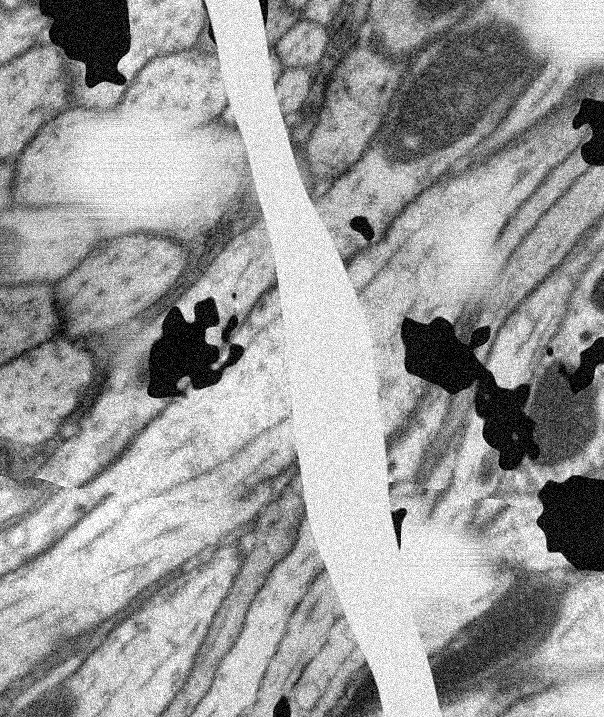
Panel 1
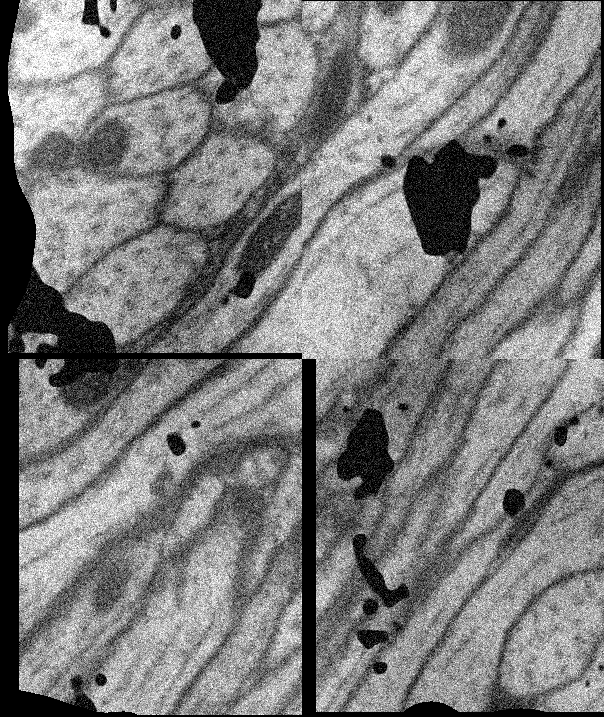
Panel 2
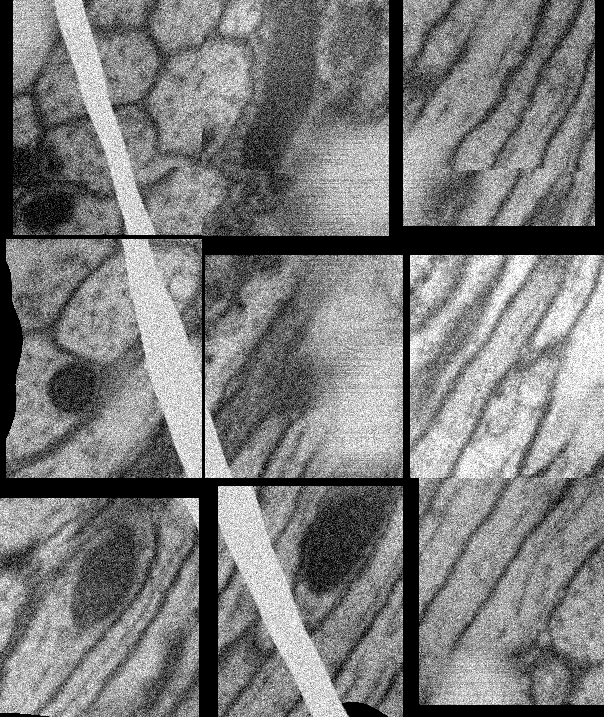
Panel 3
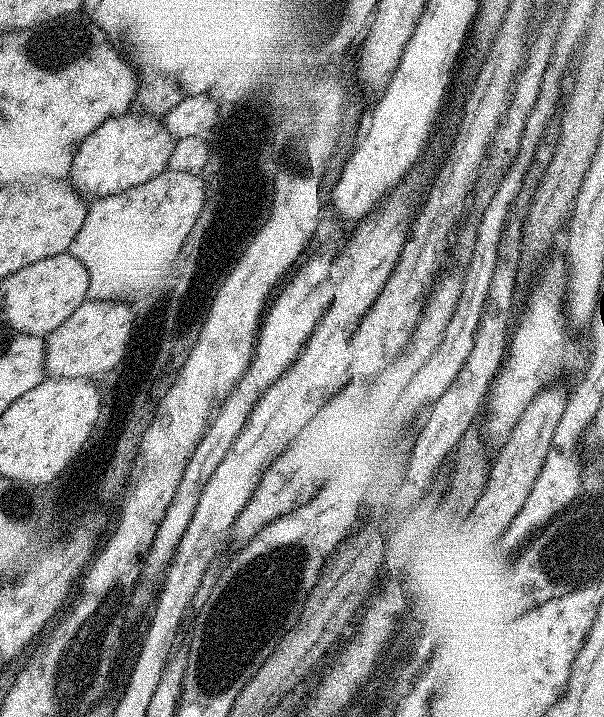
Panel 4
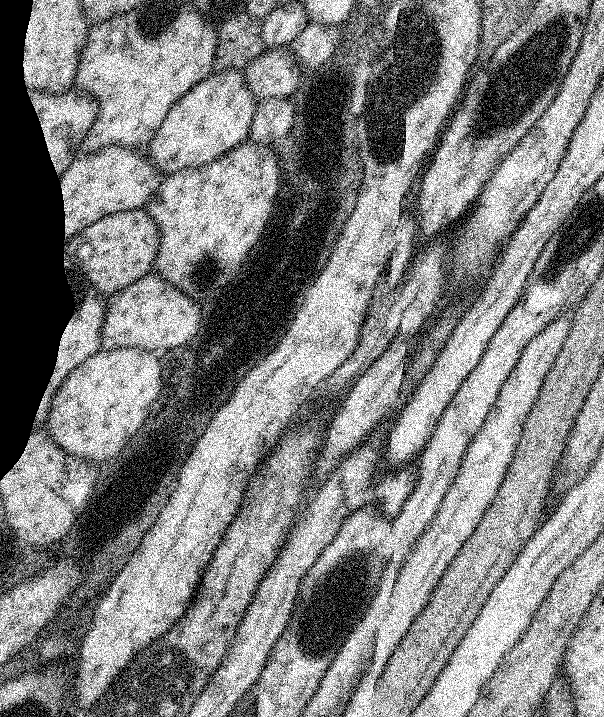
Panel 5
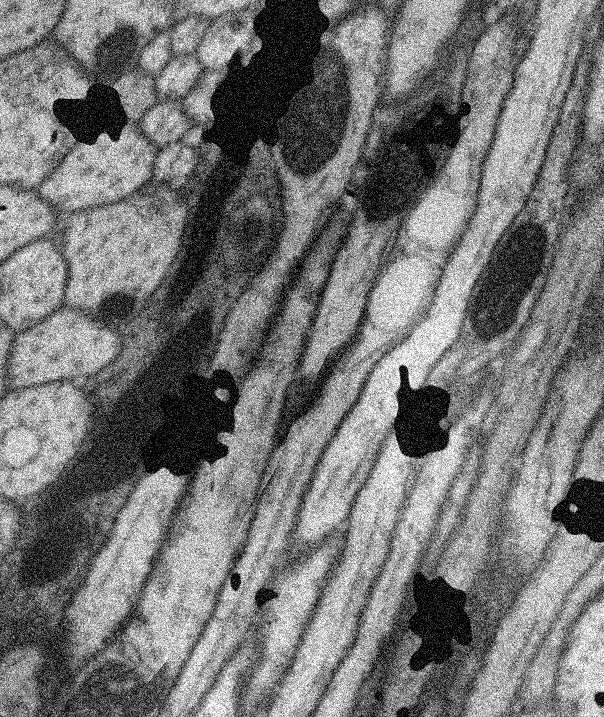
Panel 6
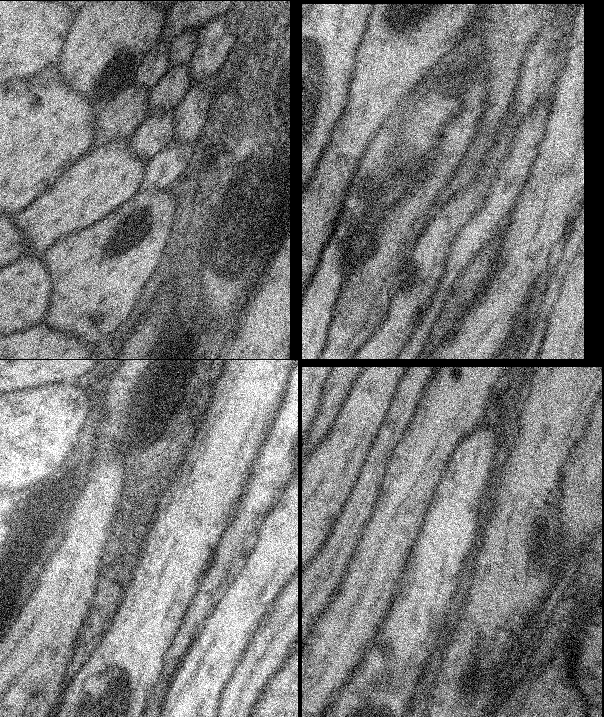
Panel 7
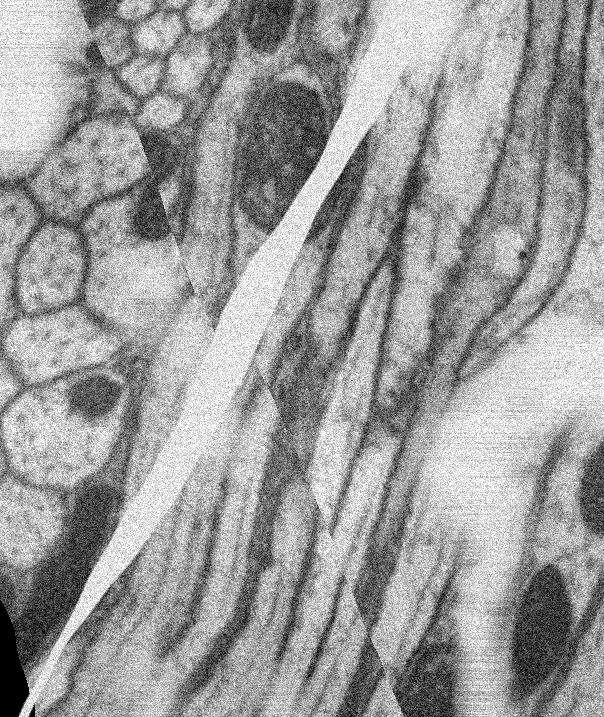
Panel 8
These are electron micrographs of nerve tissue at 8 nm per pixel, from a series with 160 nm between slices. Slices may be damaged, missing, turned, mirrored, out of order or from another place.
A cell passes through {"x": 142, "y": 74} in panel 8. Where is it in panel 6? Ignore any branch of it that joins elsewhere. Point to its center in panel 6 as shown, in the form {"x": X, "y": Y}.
{"x": 163, "y": 124}

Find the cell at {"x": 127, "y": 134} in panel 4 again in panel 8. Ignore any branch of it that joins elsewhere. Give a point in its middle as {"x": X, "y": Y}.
{"x": 107, "y": 155}

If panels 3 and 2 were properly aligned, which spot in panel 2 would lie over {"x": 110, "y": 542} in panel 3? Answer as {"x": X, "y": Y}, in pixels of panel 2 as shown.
{"x": 127, "y": 524}

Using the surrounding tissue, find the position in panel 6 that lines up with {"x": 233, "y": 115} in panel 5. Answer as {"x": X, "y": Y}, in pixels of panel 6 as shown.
{"x": 146, "y": 147}

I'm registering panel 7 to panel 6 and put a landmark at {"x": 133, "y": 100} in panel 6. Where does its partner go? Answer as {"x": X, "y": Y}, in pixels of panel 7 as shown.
{"x": 144, "y": 97}

